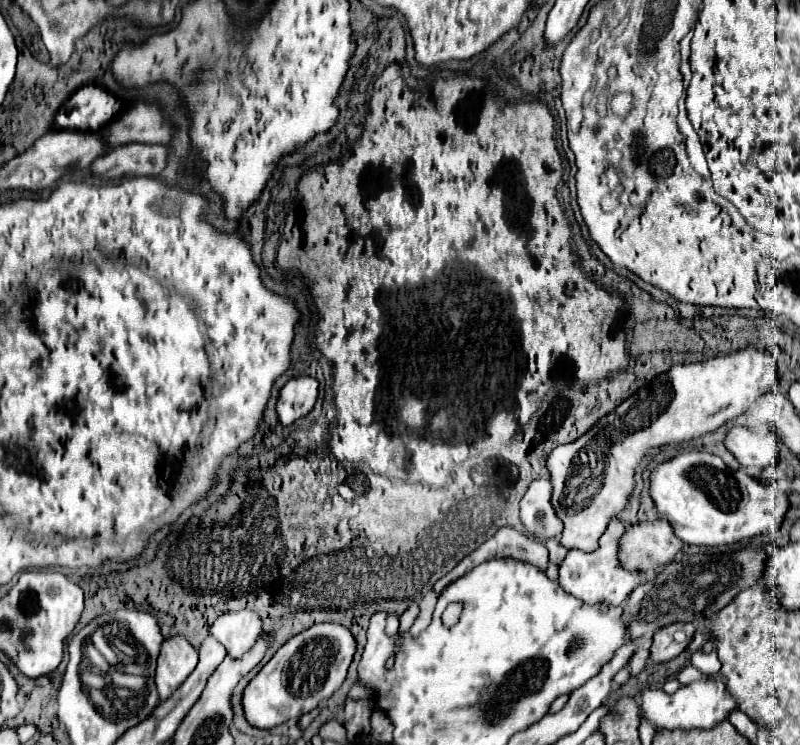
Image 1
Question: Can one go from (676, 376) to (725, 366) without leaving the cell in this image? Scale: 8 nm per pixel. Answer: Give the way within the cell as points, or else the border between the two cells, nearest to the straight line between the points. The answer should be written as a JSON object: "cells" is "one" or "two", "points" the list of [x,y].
{"cells":"one","points":[[700,379]]}

